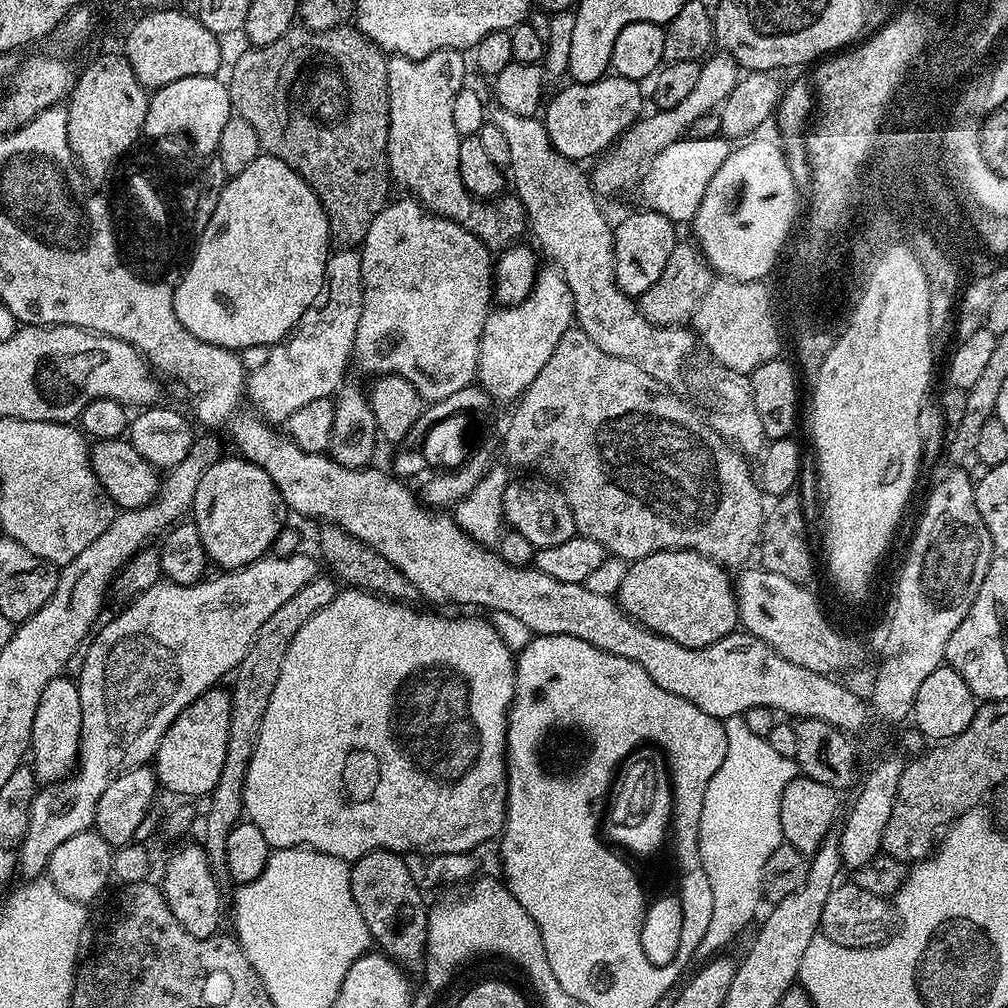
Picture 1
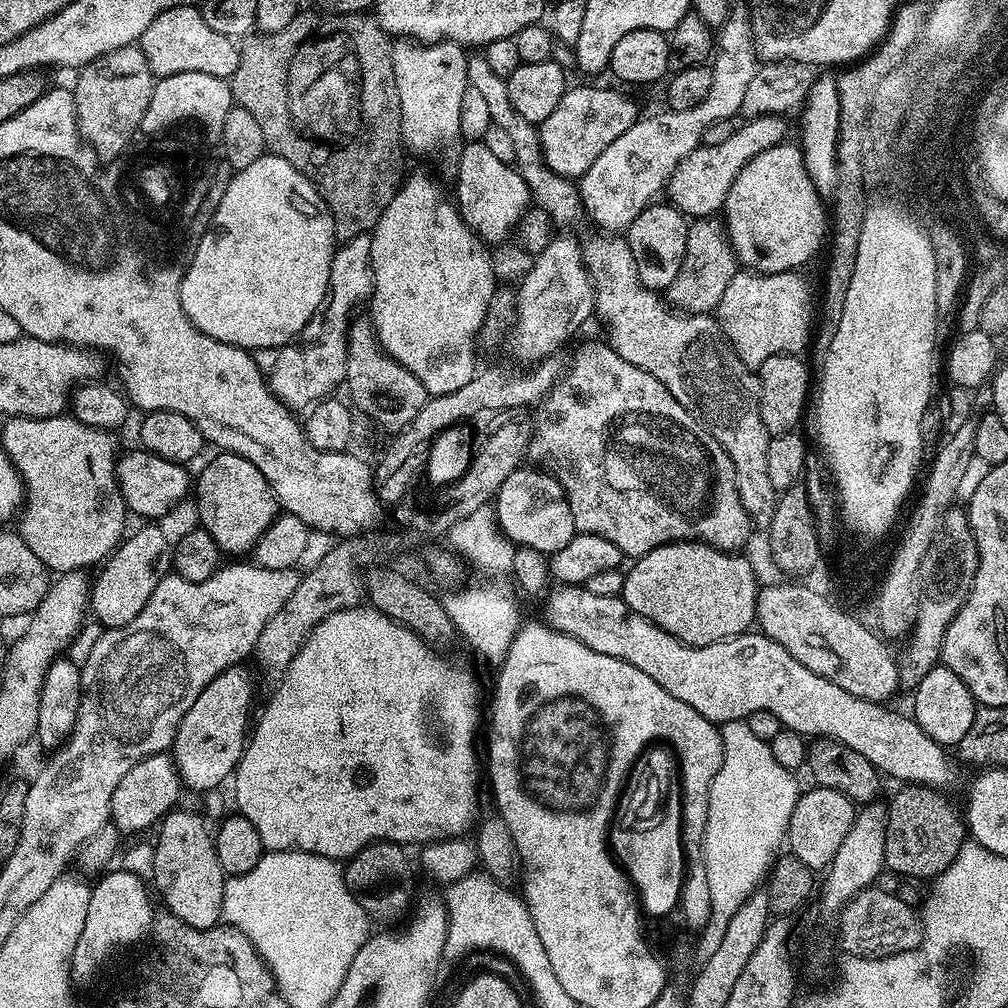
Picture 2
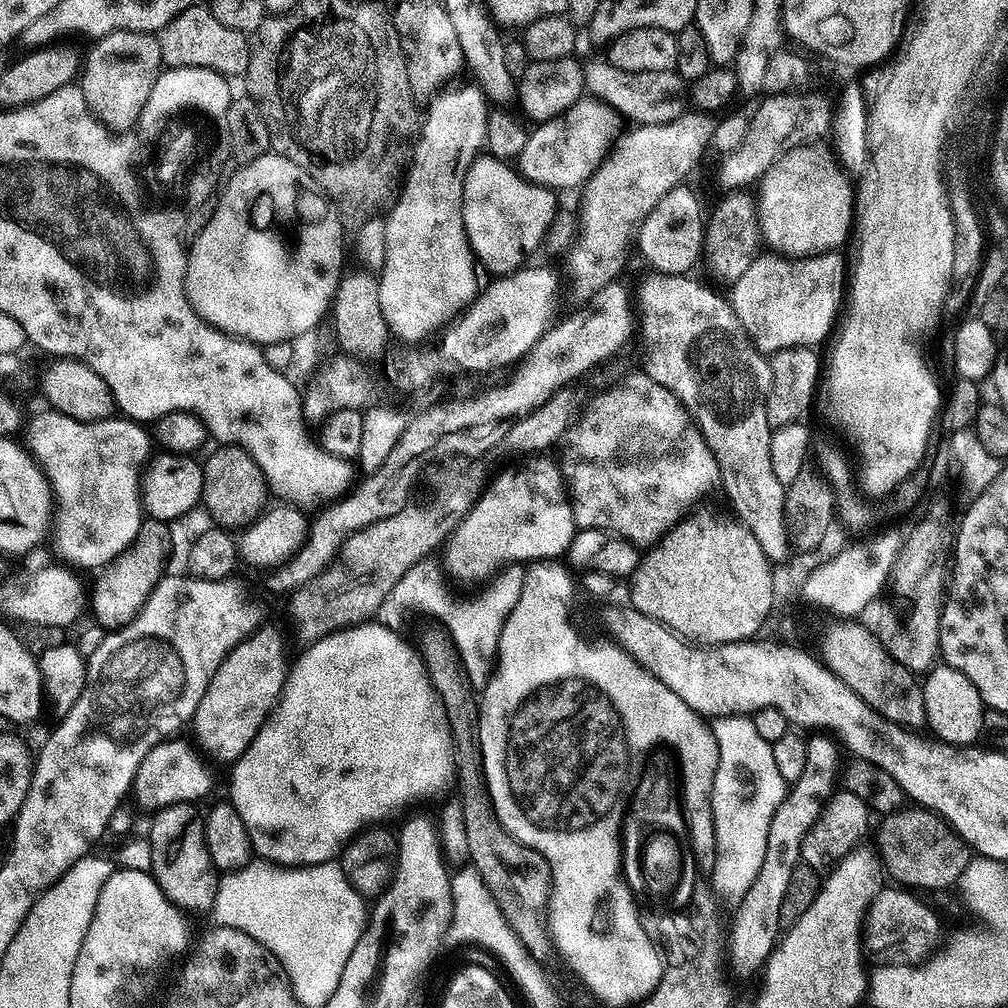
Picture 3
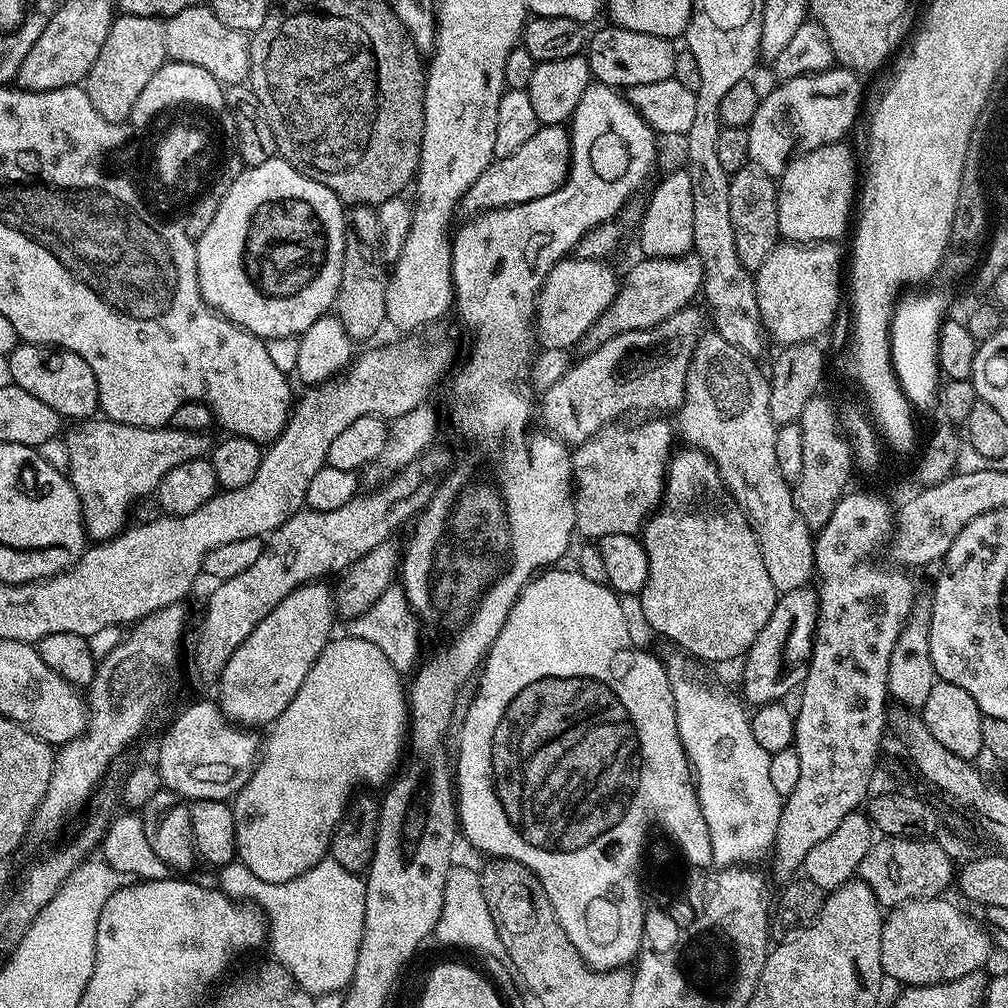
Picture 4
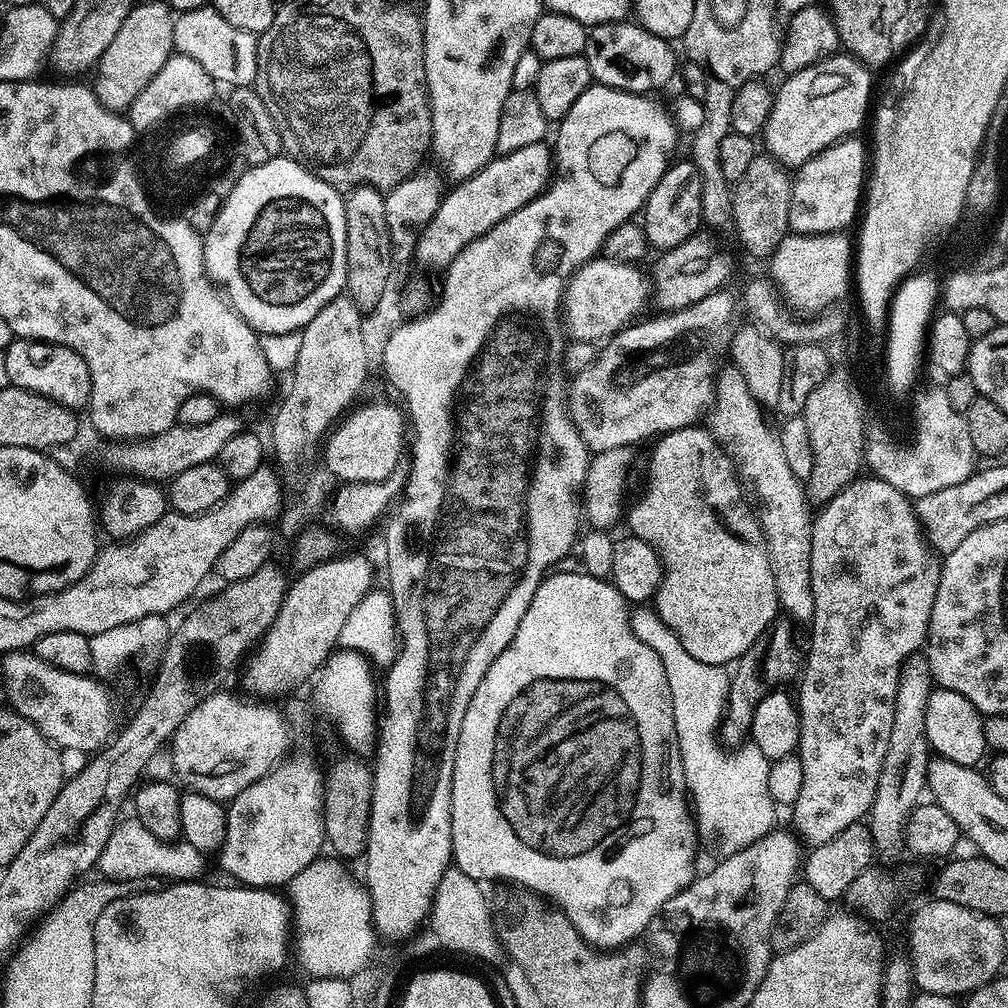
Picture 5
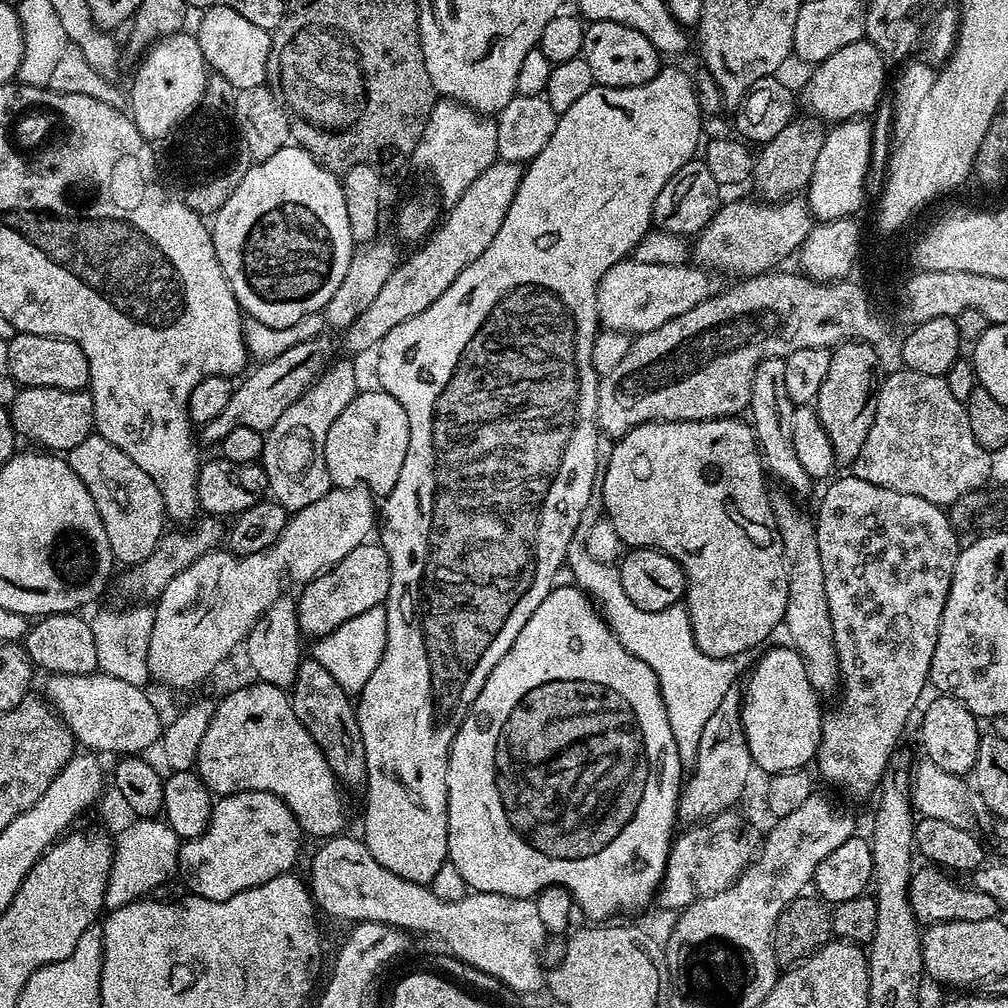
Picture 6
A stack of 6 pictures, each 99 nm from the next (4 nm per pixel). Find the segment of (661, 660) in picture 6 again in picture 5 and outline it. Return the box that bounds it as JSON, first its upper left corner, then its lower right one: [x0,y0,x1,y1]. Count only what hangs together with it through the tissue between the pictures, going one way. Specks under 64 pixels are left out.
[631,607,778,853]

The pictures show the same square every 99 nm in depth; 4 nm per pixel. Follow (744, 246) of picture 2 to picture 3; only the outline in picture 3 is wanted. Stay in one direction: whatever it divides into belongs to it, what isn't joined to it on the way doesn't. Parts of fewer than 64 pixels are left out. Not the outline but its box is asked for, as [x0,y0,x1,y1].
[758,143,854,258]

